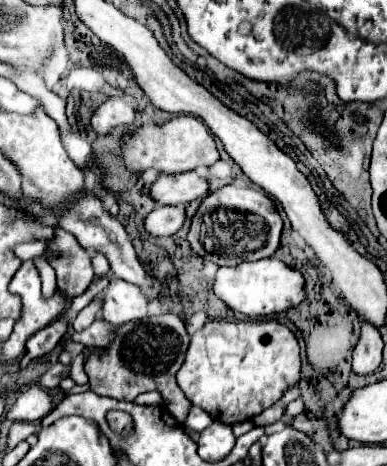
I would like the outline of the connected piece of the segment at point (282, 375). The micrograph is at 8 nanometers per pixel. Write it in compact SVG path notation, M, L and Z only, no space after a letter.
M207 322L191 336L191 344L177 382L191 404L203 408L213 420L237 424L251 420L273 406L301 376L301 356L295 334L271 322Z

